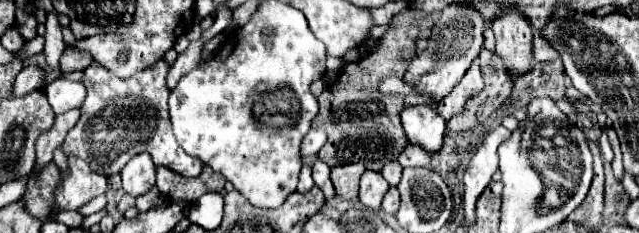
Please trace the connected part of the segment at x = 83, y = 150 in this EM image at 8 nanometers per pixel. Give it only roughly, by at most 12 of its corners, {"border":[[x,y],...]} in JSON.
{"border":[[93,61],[61,149],[115,175],[141,151],[183,177],[175,141],[169,65],[129,79]]}

